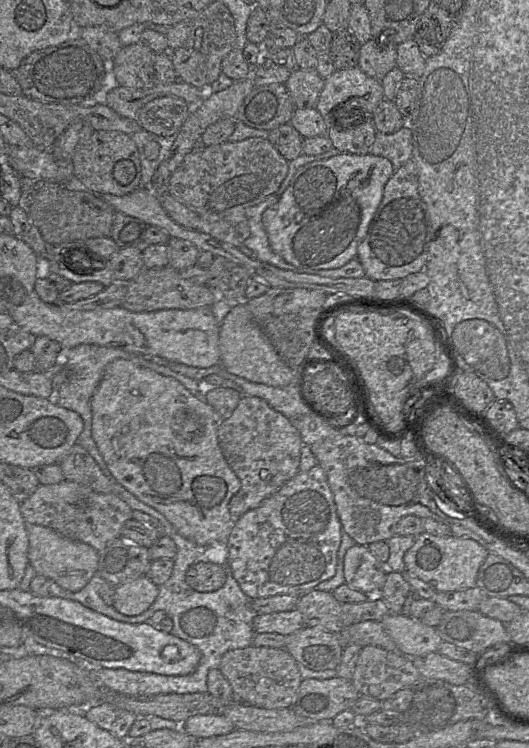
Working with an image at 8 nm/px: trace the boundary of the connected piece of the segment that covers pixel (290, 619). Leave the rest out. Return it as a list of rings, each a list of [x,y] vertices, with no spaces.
[[[297,609],[269,614],[257,614],[252,624],[255,633],[266,632],[282,635],[290,635],[305,627],[302,614]]]

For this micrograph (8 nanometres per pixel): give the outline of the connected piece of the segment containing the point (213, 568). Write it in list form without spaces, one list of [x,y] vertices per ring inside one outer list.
[[[212,561],[193,563],[186,572],[186,582],[195,591],[214,592],[226,581],[226,565]]]

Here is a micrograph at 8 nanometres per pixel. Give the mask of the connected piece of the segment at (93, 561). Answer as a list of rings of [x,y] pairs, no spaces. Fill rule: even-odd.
[[[27,524],[28,560],[37,574],[54,580],[60,587],[76,592],[85,587],[98,573],[99,552],[90,545],[62,537],[48,527]]]

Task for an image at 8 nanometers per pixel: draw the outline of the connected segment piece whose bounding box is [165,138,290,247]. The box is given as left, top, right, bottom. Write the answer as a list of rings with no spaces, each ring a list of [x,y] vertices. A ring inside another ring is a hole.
[[[265,138],[197,145],[172,173],[165,192],[199,216],[199,231],[239,247],[250,235],[245,210],[276,194],[288,173],[289,162]]]

